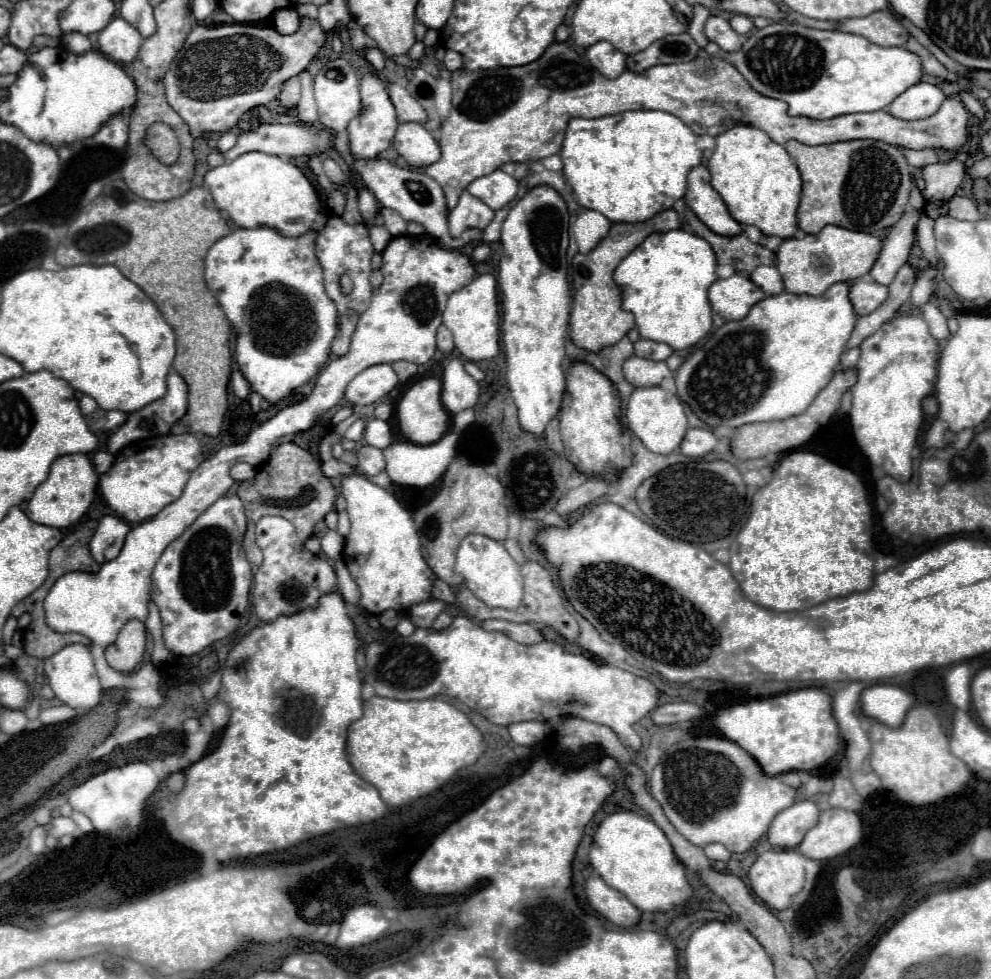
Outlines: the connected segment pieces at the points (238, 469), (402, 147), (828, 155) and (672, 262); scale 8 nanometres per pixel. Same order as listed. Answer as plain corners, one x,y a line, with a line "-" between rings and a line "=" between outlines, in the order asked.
237,463
237,465
231,469
231,477
233,477
235,481
251,479
251,477
255,477
255,467
249,465
249,463
=
399,123
395,139
395,151
407,159
409,165
425,167
439,161
441,151
437,149
435,137
421,125
421,123
=
787,141
783,145
791,159
795,161
801,179
803,179
803,193
801,203
797,209
797,225
805,233
819,233
825,225
839,225
851,231
863,233
883,233
885,229
893,227
909,203
911,193
911,169
905,161
905,155
899,147
887,145
881,141
843,141
833,145
817,145
809,147
799,141
=
673,229
651,233
623,263
617,265
613,281
621,287
621,307
635,315
641,339
661,341
675,351
693,347
712,327
712,311
707,299
711,283
717,279
717,257
713,247
685,231

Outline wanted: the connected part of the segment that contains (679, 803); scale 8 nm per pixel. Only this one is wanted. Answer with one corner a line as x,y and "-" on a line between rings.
701,737
671,745
653,769
649,777
649,789
651,795
661,803
667,819
687,841
697,847
723,843
731,853
745,853
767,833
773,817
797,801
797,791
793,787
779,781
779,777
763,775
757,761
735,741
725,737

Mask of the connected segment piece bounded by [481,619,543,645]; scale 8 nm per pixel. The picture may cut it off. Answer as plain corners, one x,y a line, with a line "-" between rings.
489,619
489,621
483,621
481,627
485,631
501,631
501,633
509,635
513,641
525,643
525,645
543,641
543,635
531,623
511,623
511,621
503,621
503,619

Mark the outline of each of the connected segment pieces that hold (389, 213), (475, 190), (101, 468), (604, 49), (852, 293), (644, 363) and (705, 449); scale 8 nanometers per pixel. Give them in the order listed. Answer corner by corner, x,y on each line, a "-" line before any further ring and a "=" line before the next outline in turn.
383,209
381,211
383,219
385,219
385,227
389,229
391,235
407,235
407,221
393,209
=
497,169
493,175
485,175
485,177
475,179
467,187
467,191
473,193
477,199
481,199
483,203
487,203
491,209
497,211
497,209
505,207
509,201
515,199
517,181
511,175
507,175
505,171
=
97,451
95,457
93,457
93,465
95,465
97,473
109,471
109,467
113,465
113,459
115,459
115,457
113,457
109,451
=
599,41
591,47
587,47
585,51
585,57
589,59
589,63
605,77
613,79
613,77
619,77
623,71
625,71
625,61
627,57
617,51
611,43
607,41
=
855,279
849,283
849,299
857,315
873,313
887,297
887,287
877,285
869,279
=
633,355
623,363
623,375
633,387
653,387
675,373
663,361
651,361
=
689,429
681,441
681,453
687,457
703,457
717,445
717,437
709,429

